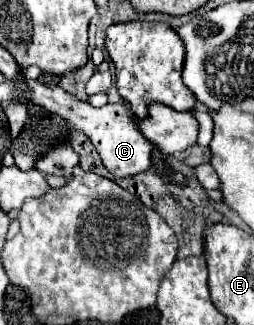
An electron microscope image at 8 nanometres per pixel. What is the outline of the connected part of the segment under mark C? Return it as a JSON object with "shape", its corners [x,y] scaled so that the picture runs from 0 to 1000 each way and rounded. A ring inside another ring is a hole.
{"shape":[[[110,246],[110,265],[126,277],[126,302],[165,332],[197,338],[205,351],[244,357],[260,375],[299,388],[307,400],[331,400],[339,418],[378,449],[409,517],[449,548],[504,548],[551,529],[575,529],[598,511],[598,443],[559,418],[551,394],[528,375],[528,351],[504,338],[496,320],[417,320],[402,332],[370,332],[346,314],[315,314],[268,283],[252,283],[228,265],[173,265],[150,246]]]}

